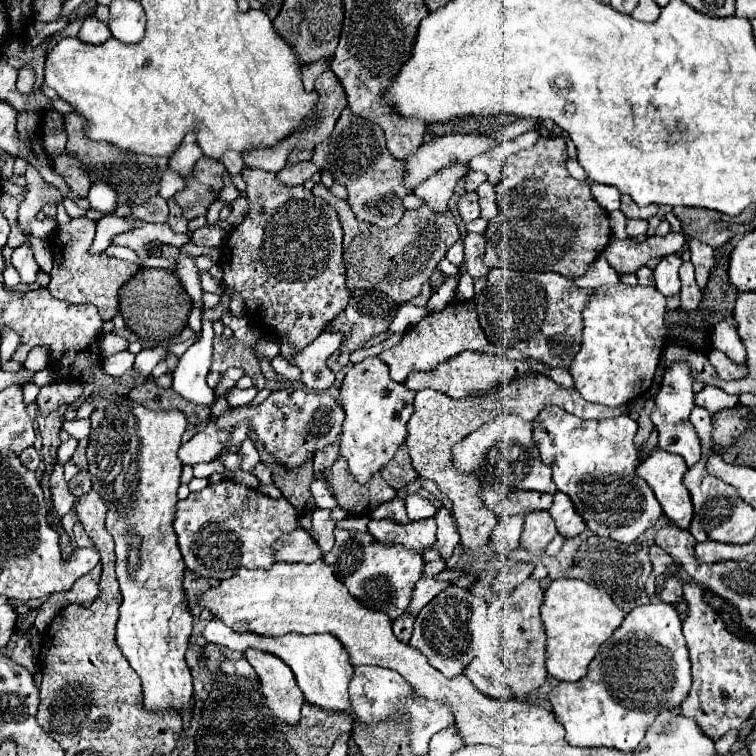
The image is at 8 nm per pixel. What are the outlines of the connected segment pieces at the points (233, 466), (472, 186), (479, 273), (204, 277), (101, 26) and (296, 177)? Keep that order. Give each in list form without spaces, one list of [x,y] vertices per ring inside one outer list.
[[[223,453],[221,459],[223,459],[223,465],[225,465],[227,471],[239,471],[241,469],[243,459],[241,459],[239,453]]]
[[[469,171],[469,173],[465,175],[465,187],[467,187],[467,191],[475,191],[483,181],[487,181],[487,175],[485,175],[485,173]]]
[[[467,233],[467,237],[463,239],[465,243],[465,271],[473,277],[485,277],[489,267],[483,263],[483,255],[485,255],[485,237],[479,233]]]
[[[199,270],[200,284],[204,292],[216,293],[217,295],[223,295],[225,293],[225,285],[218,282],[222,282],[216,278],[212,278],[206,271]]]
[[[91,15],[91,17],[87,17],[83,21],[83,25],[79,29],[79,35],[77,35],[79,41],[83,41],[83,43],[95,43],[95,45],[105,43],[109,37],[111,37],[109,27],[105,23],[101,23],[95,15]]]
[[[301,161],[293,167],[285,167],[277,173],[279,181],[285,185],[303,185],[307,179],[311,179],[315,173],[319,173],[321,167],[317,167],[313,161]]]

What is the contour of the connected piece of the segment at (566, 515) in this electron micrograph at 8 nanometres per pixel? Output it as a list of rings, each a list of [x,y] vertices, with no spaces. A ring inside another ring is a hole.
[[[553,493],[553,505],[551,505],[549,513],[551,513],[553,521],[557,523],[559,533],[565,537],[575,537],[587,529],[583,517],[577,513],[571,497],[567,497],[563,493]]]

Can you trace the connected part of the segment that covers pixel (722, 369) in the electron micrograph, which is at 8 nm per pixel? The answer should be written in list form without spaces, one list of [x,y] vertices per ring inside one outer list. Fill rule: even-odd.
[[[711,349],[711,351],[707,353],[707,359],[709,359],[709,363],[713,365],[713,369],[715,369],[715,373],[717,373],[717,377],[719,377],[721,381],[741,379],[741,377],[747,373],[747,367],[735,365],[735,363],[733,363],[723,351],[719,351],[719,349]]]

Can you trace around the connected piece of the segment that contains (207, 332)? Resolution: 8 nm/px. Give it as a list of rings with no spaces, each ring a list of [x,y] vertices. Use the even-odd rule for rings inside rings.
[[[205,321],[201,337],[179,357],[173,373],[173,389],[195,405],[209,405],[215,397],[205,381],[213,357],[213,338],[211,321]]]

